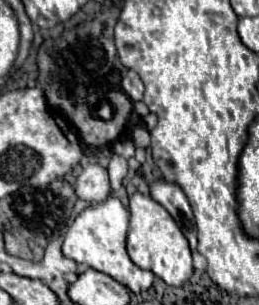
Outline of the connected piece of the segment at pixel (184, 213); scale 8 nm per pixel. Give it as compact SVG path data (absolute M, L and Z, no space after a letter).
M159 180L151 186L151 196L175 218L177 226L185 232L185 238L189 242L191 252L197 250L197 228L195 228L195 216L191 212L191 206L183 194L183 190L175 184L169 184L165 180Z

